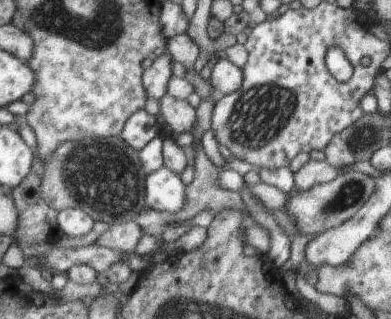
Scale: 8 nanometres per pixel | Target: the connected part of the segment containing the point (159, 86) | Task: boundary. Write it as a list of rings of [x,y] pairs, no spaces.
[[[165,51],[161,55],[154,56],[153,64],[143,72],[142,80],[147,92],[147,99],[160,100],[167,95],[167,84],[173,77],[173,56]]]

